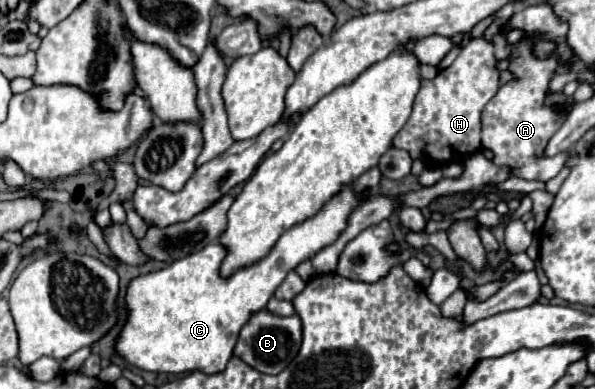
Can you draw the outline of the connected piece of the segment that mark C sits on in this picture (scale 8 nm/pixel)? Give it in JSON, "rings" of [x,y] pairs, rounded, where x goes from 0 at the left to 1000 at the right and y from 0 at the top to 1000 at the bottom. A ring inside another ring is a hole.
{"rings":[[[592,476],[575,481],[531,553],[487,584],[447,661],[393,697],[387,712],[370,707],[370,681],[380,661],[380,635],[370,620],[292,671],[279,692],[229,712],[215,733],[212,779],[218,810],[195,877],[195,907],[242,954],[370,959],[390,918],[407,835],[447,789],[450,769],[497,681],[521,671],[538,640],[568,614],[585,578],[588,548],[605,522],[608,512],[592,491]]]}

